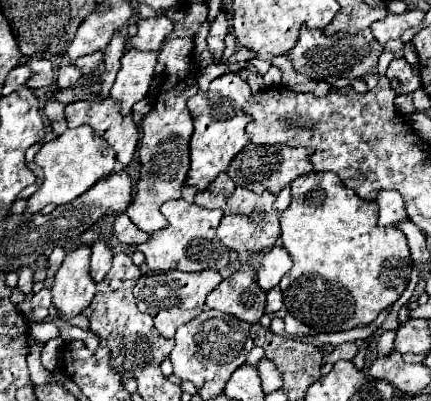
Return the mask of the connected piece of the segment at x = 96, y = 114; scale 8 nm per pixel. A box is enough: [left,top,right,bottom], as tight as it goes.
[65,99,139,167]

